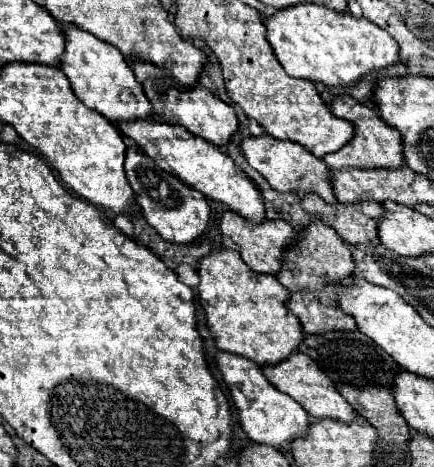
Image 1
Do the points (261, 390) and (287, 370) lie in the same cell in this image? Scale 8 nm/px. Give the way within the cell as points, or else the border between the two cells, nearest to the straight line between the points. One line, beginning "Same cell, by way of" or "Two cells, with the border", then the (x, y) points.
Two cells, with the border (261, 367), (265, 378), (279, 392), (284, 392), (287, 396), (291, 396), (291, 398), (294, 398), (301, 404), (305, 412), (312, 419)

